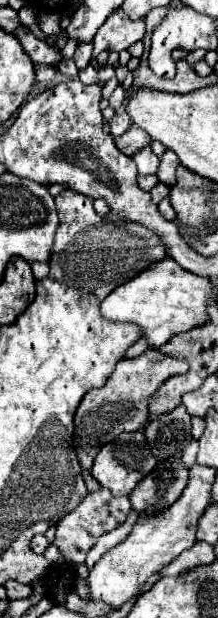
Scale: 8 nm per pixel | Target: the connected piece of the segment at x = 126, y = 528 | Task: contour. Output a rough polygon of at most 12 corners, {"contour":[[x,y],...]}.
{"contour":[[129,512],[127,520],[99,538],[99,542],[87,554],[87,568],[111,550],[121,544],[135,520],[137,512]]}

